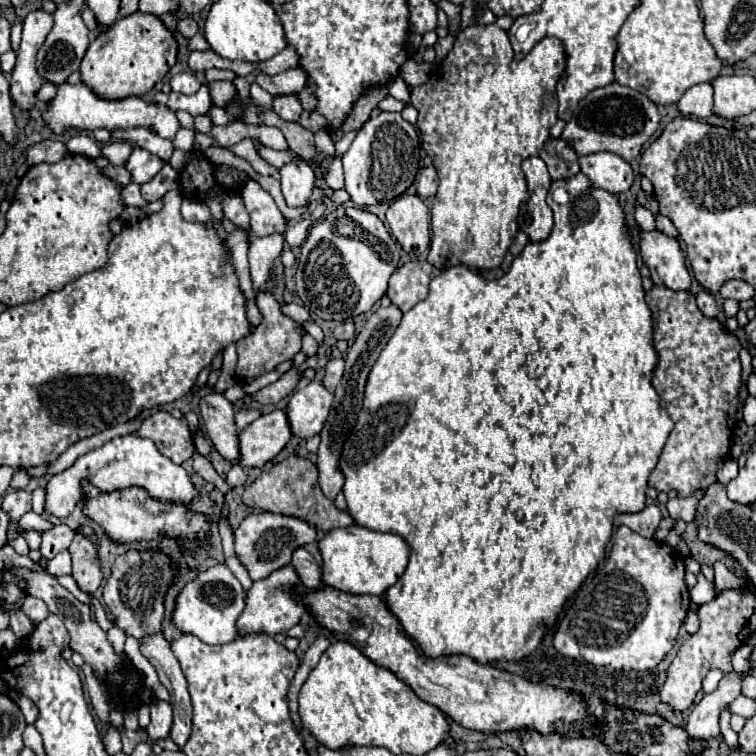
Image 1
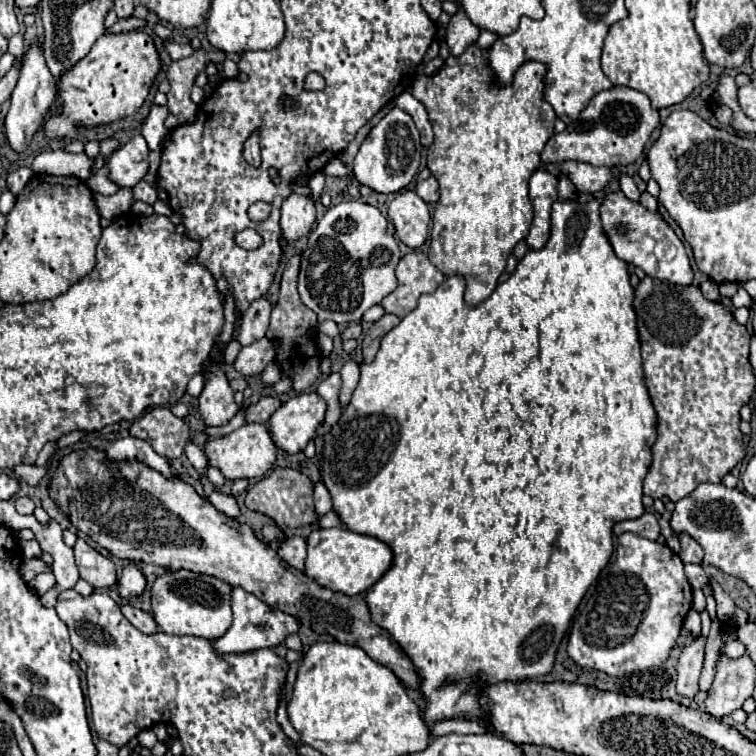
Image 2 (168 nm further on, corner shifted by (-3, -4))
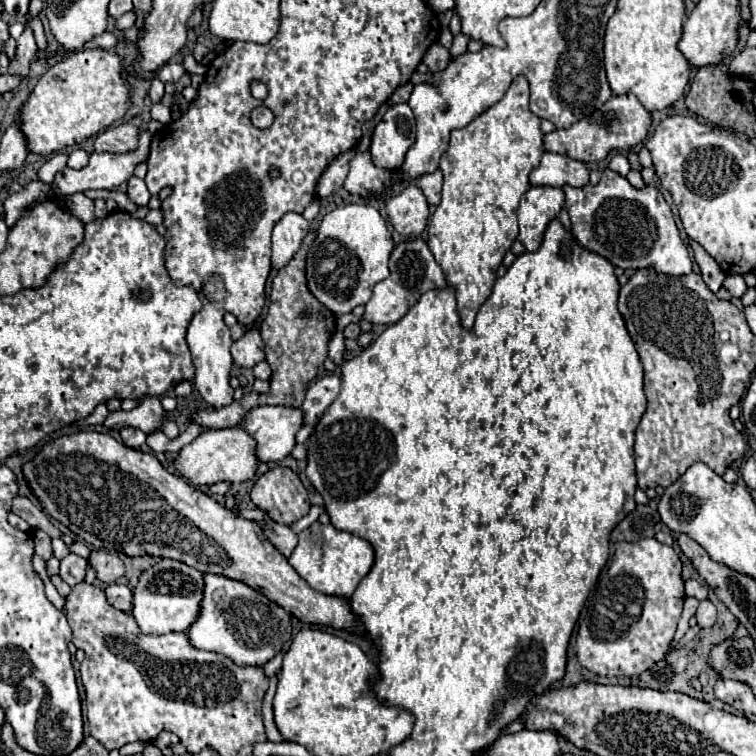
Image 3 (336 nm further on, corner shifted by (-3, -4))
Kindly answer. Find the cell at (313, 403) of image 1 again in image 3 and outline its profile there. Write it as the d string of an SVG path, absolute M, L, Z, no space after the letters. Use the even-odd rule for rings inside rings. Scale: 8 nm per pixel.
M256 406L238 424L256 442L258 462L278 462L294 448L294 434L302 426L300 408Z

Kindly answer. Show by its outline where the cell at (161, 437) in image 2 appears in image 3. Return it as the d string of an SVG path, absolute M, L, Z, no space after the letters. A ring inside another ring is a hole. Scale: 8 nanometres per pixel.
M144 398L134 410L124 412L120 408L120 410L108 412L104 426L108 430L118 430L122 426L134 426L148 434L154 428L162 428L162 422L160 422L162 414L166 414L166 410L162 408L160 398Z

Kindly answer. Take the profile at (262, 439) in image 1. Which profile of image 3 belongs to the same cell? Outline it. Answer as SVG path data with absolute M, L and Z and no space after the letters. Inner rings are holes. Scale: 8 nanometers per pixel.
M238 428L206 430L178 452L174 466L194 486L210 486L216 482L246 482L254 478L258 466L254 440Z

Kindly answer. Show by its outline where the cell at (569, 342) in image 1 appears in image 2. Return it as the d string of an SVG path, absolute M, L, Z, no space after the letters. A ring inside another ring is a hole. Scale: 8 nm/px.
M602 192L592 194L592 200L588 202L556 200L552 206L548 244L542 250L528 250L518 262L514 274L506 282L498 284L496 290L472 310L464 302L466 284L462 276L446 278L434 294L420 296L418 306L384 336L372 364L360 364L358 388L354 390L346 410L342 410L338 424L334 424L324 436L326 460L322 470L334 510L348 530L374 536L392 546L394 564L368 590L366 602L372 620L392 634L424 678L420 690L428 702L424 710L424 720L428 724L456 716L478 716L478 698L482 690L474 680L484 684L504 680L520 682L548 674L572 614L614 552L612 526L644 514L642 480L650 468L650 446L654 446L658 438L658 414L644 384L638 326L634 322L634 306L630 306L630 302L634 302L634 288L630 284L628 264L614 254L614 248L602 230L602 202ZM446 678L450 678L452 684L444 684Z

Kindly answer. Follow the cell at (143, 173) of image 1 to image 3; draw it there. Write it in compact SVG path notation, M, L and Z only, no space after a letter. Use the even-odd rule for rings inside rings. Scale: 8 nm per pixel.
M142 132L138 150L134 150L134 152L126 152L126 154L98 154L98 152L92 152L90 160L88 160L88 164L84 168L74 170L74 168L66 166L62 172L58 172L54 176L52 190L58 196L68 196L68 194L86 192L86 190L114 190L114 188L118 188L122 182L126 182L132 176L132 170L134 170L136 164L148 160L150 140L152 140L152 134L150 132Z

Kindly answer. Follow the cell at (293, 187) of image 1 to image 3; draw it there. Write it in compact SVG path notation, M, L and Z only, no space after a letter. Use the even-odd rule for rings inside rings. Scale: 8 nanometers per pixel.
M286 214L272 230L272 268L284 268L290 258L300 250L310 226L302 214Z

